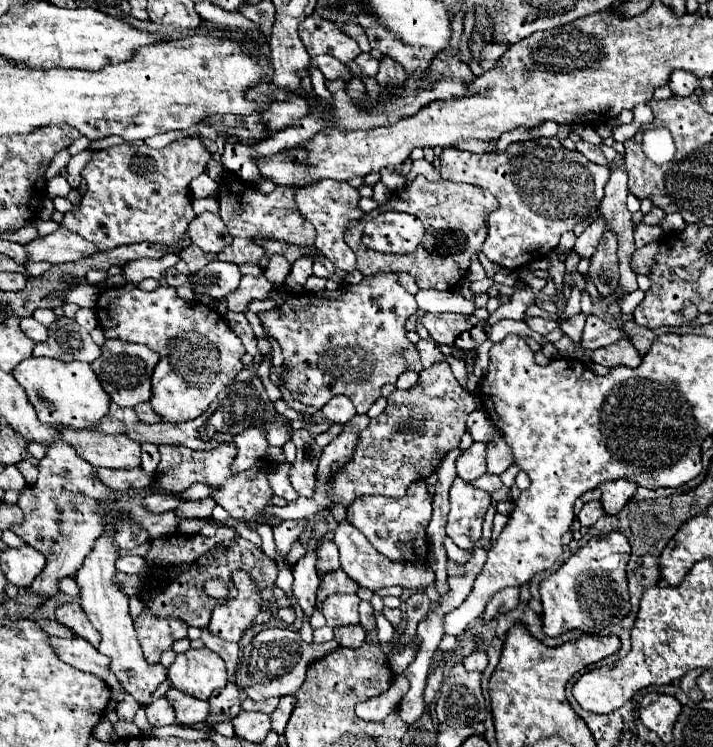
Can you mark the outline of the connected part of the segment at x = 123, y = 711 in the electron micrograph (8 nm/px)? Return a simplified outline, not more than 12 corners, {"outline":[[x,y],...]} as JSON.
{"outline":[[125,695],[115,707],[119,719],[131,721],[139,703]]}

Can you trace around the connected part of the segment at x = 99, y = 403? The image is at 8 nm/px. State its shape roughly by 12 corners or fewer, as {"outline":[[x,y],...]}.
{"outline":[[31,357],[13,369],[37,417],[93,427],[111,399],[91,365]]}

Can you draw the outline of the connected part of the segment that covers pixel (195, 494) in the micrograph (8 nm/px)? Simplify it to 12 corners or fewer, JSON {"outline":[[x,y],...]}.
{"outline":[[201,483],[181,493],[183,499],[203,499],[213,493]]}

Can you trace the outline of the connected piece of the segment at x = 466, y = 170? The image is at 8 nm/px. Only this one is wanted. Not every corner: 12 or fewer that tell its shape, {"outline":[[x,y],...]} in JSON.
{"outline":[[555,137],[447,147],[445,181],[497,197],[481,251],[549,255],[597,213],[609,167]]}

